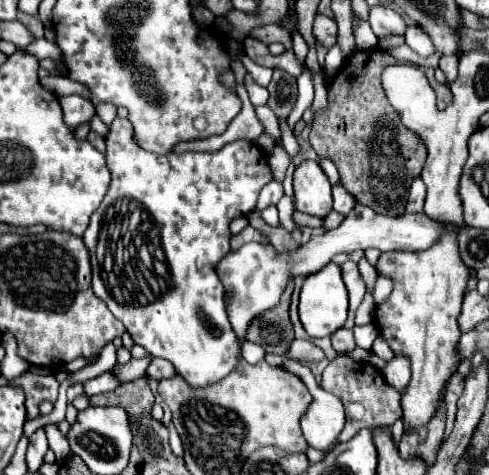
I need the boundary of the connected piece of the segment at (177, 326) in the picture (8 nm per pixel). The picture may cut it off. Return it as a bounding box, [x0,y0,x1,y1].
[82,118,272,388]

